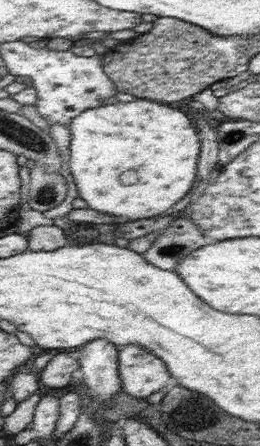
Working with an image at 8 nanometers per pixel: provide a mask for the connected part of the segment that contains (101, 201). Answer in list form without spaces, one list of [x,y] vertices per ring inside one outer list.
[[[119,96],[119,103],[103,104],[79,113],[71,121],[69,129],[69,170],[79,197],[87,202],[89,208],[101,210],[103,214],[127,216],[129,220],[161,216],[191,190],[197,178],[195,174],[200,138],[197,136],[195,121],[187,116],[185,107],[181,104]]]

